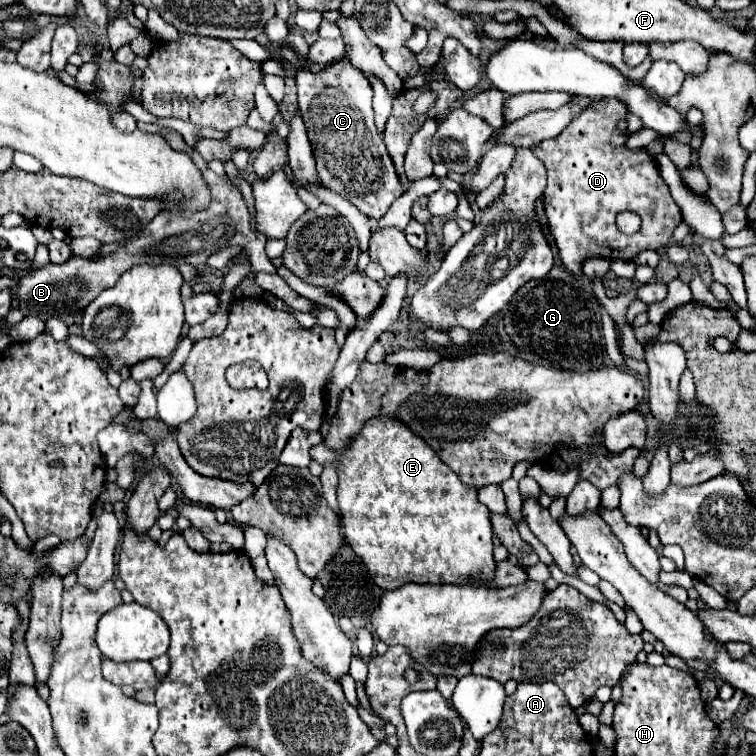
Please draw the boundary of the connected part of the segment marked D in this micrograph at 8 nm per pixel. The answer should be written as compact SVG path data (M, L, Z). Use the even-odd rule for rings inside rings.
M596 99L596 105L590 105L576 121L572 121L568 129L564 129L564 133L560 133L552 141L542 141L540 145L536 145L536 149L532 149L534 155L544 163L548 173L548 185L544 191L544 211L548 217L548 229L556 241L564 267L576 275L582 273L582 263L588 257L632 261L644 249L656 251L670 241L672 231L682 223L682 211L674 203L668 185L660 177L654 157L648 155L644 149L630 151L624 147L626 135L616 129L616 123L620 119L626 119L626 111L628 109L624 109L620 101ZM620 211L634 211L640 215L642 227L638 233L624 235L618 231L614 221Z

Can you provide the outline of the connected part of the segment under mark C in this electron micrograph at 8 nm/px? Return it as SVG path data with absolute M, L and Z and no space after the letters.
M344 59L328 65L322 73L298 69L296 89L300 115L308 127L308 139L314 149L320 179L328 189L340 193L370 219L378 221L394 199L404 193L404 185L374 125L372 87L368 79Z

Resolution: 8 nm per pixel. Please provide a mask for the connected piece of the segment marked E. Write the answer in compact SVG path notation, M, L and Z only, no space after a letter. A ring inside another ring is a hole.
M380 415L366 421L356 437L336 455L326 443L318 443L310 449L310 457L320 465L336 461L338 487L336 497L340 505L340 523L346 541L354 553L368 567L370 577L384 591L400 589L408 579L424 575L436 581L460 583L464 577L474 577L474 585L488 585L494 573L492 559L492 523L490 511L478 501L478 491L468 489L448 465L436 457L436 451L416 433L412 433L394 415Z

